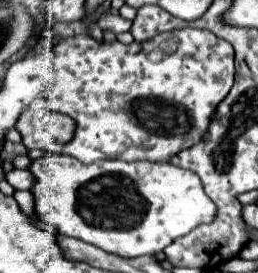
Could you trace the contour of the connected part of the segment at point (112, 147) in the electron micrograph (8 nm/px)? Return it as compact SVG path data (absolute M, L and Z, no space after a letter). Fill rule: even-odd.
M177 29L171 33L159 33L147 41L133 41L123 45L119 41L97 41L95 37L73 35L59 39L53 45L51 73L53 81L47 87L45 97L35 99L21 113L21 137L27 149L39 149L37 119L41 109L59 111L75 119L75 139L67 145L55 145L55 149L43 149L53 153L67 153L81 163L93 163L101 159L119 161L149 161L149 163L169 163L181 151L197 145L209 129L211 115L233 85L233 47L203 29Z

